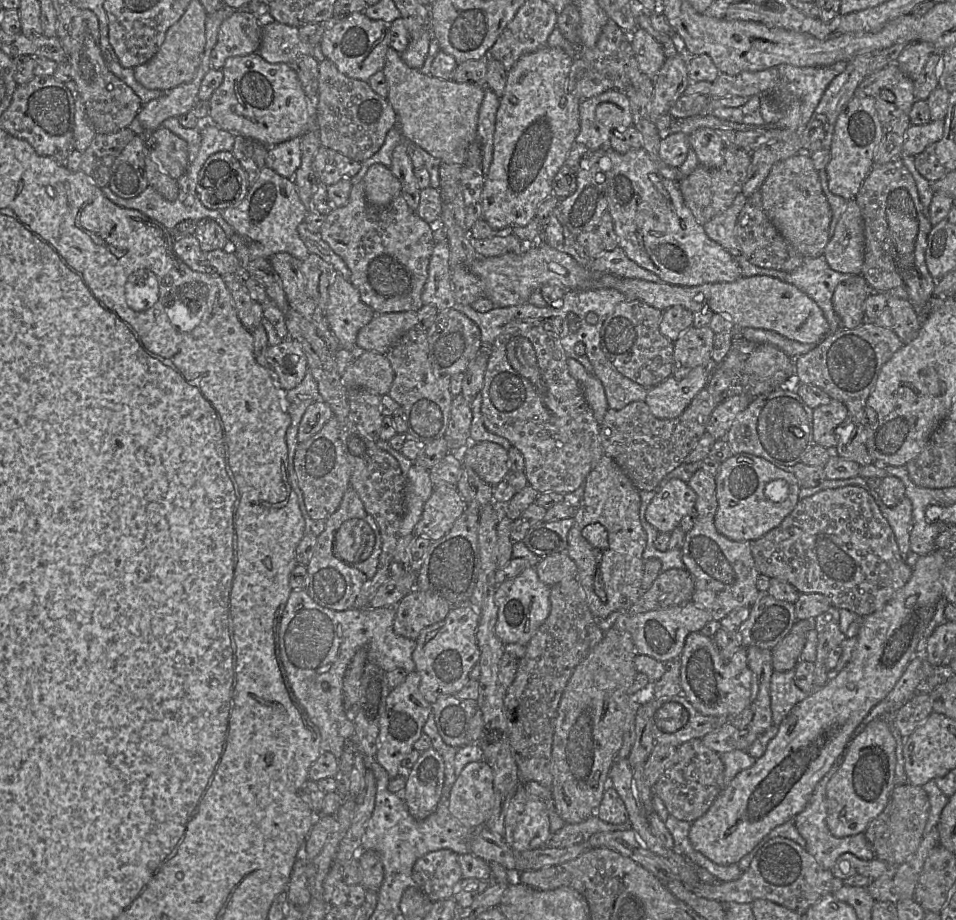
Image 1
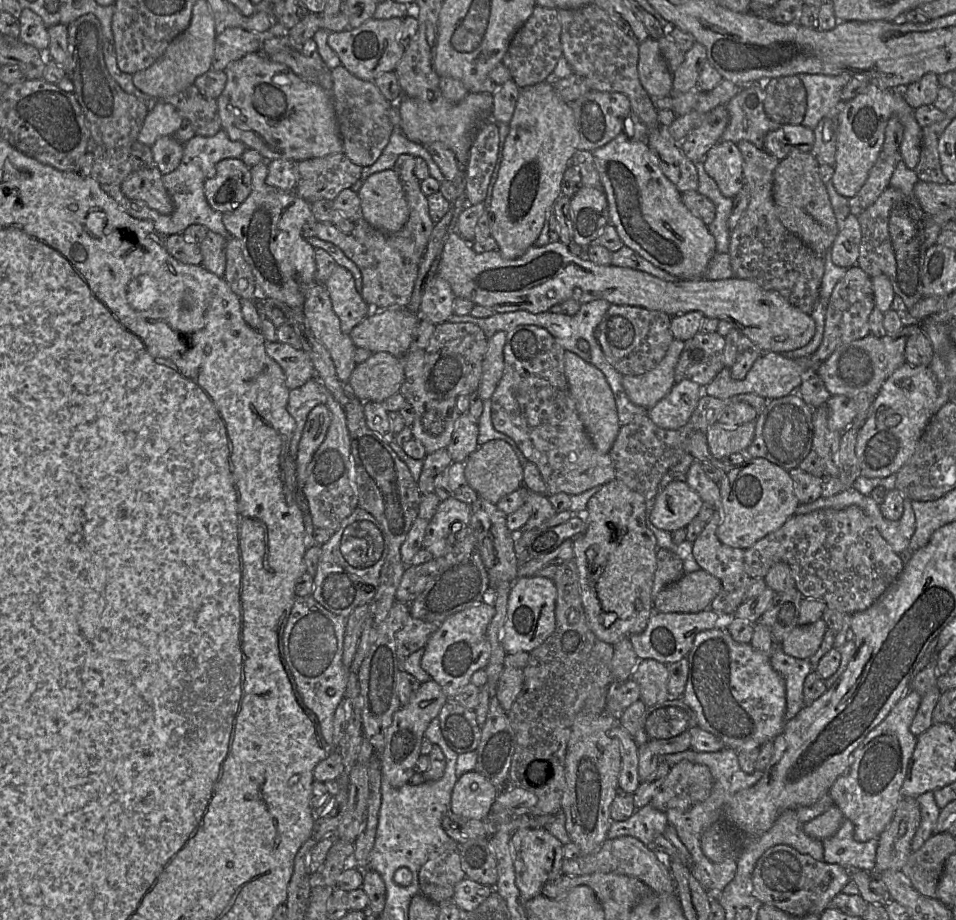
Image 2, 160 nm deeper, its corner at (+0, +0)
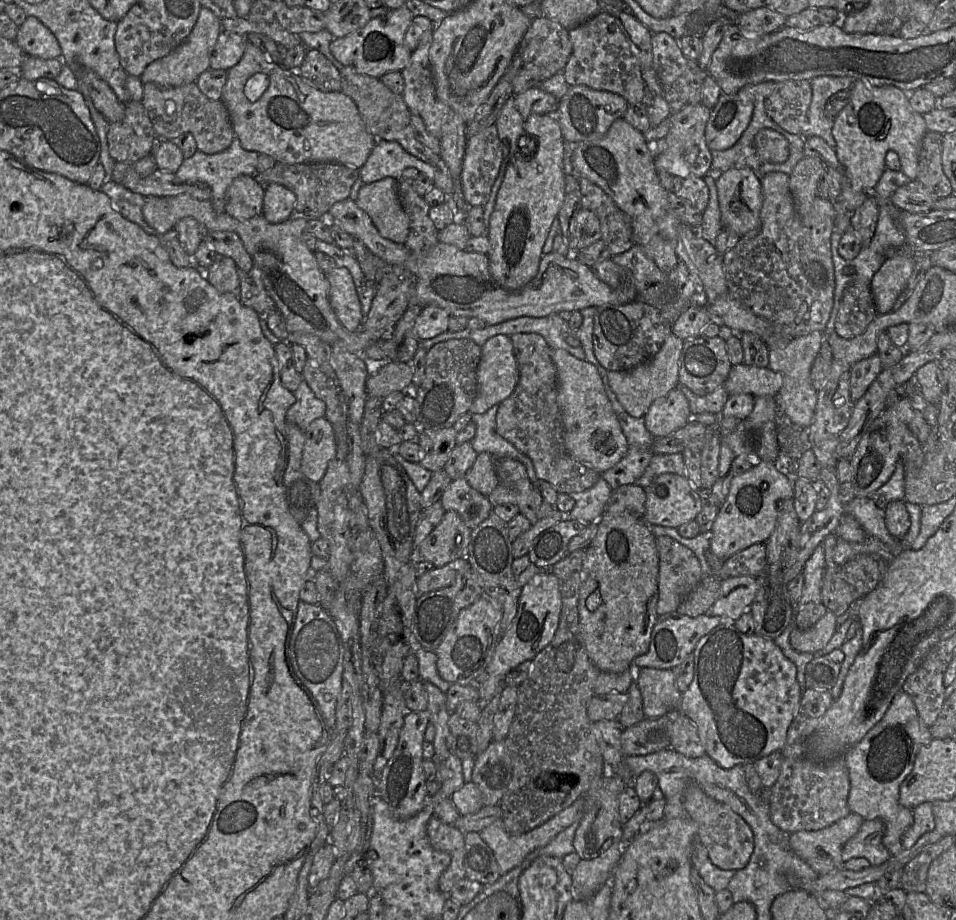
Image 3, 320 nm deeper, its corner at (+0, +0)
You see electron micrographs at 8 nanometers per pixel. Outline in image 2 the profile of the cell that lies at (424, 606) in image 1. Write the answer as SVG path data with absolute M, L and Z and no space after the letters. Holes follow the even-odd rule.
M410 616L395 636L398 659L403 662L412 653L424 648L437 628L438 625Z

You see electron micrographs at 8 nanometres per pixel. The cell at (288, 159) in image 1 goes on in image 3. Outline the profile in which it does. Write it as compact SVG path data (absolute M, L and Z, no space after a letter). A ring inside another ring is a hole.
M272 183L264 186L262 211L264 218L272 224L279 224L290 219L295 214L295 194L280 184Z

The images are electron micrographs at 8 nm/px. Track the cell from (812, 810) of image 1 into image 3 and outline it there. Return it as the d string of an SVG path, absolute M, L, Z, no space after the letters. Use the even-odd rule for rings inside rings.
M880 819L864 820L859 831L849 839L842 850L842 860L865 858L871 866L880 866L891 858L883 845L885 825Z

